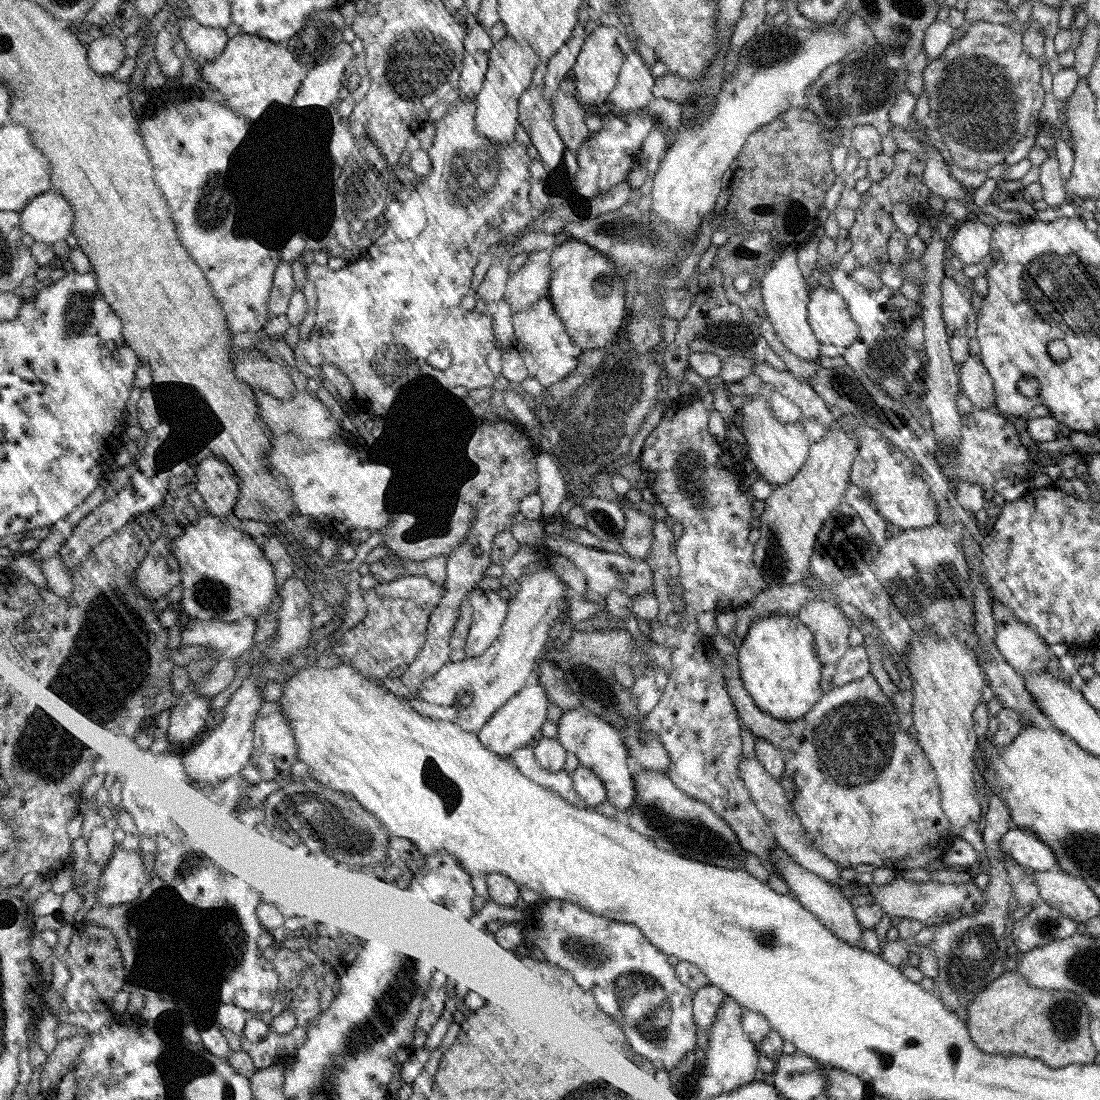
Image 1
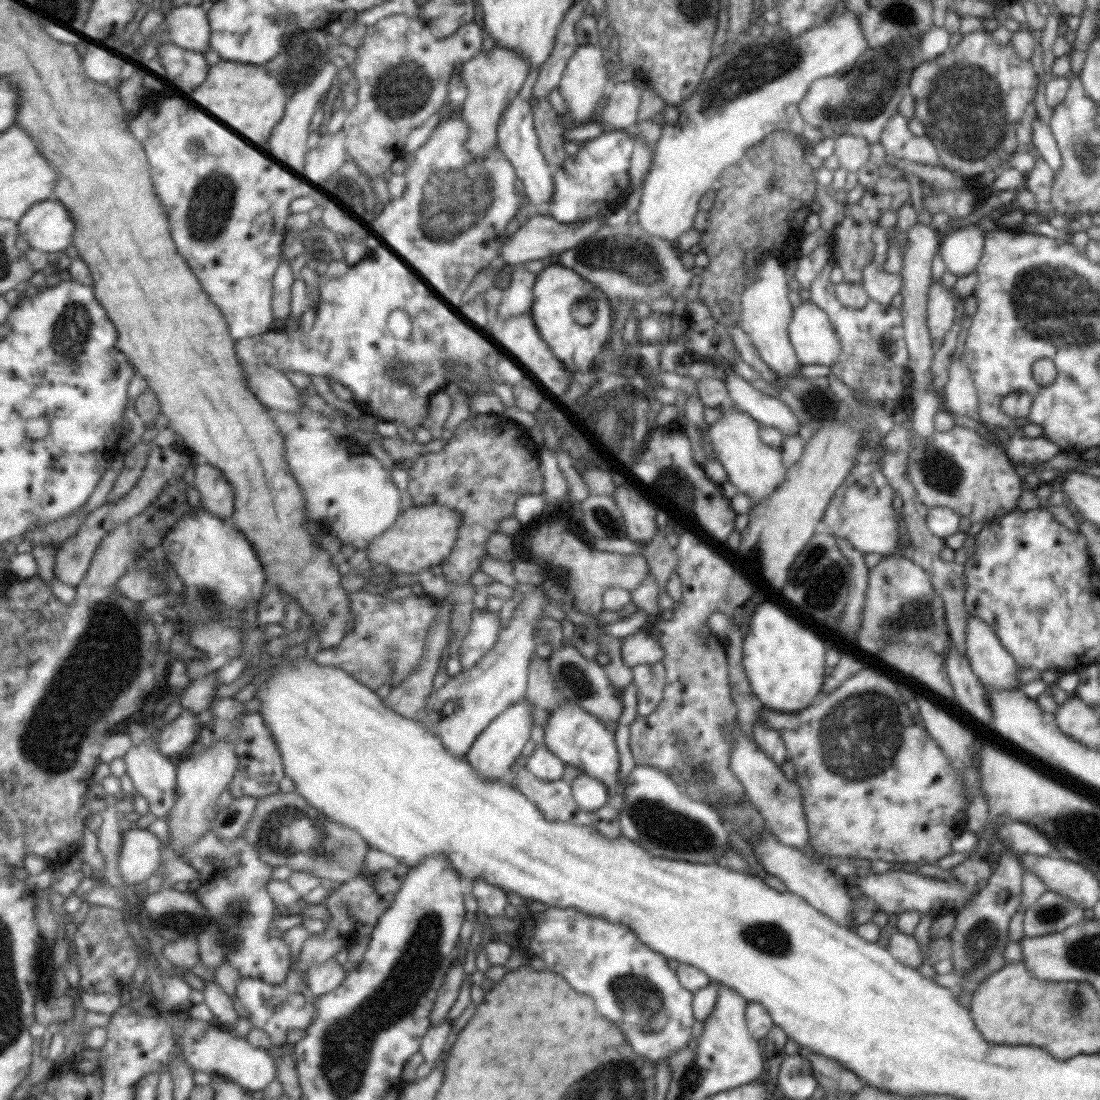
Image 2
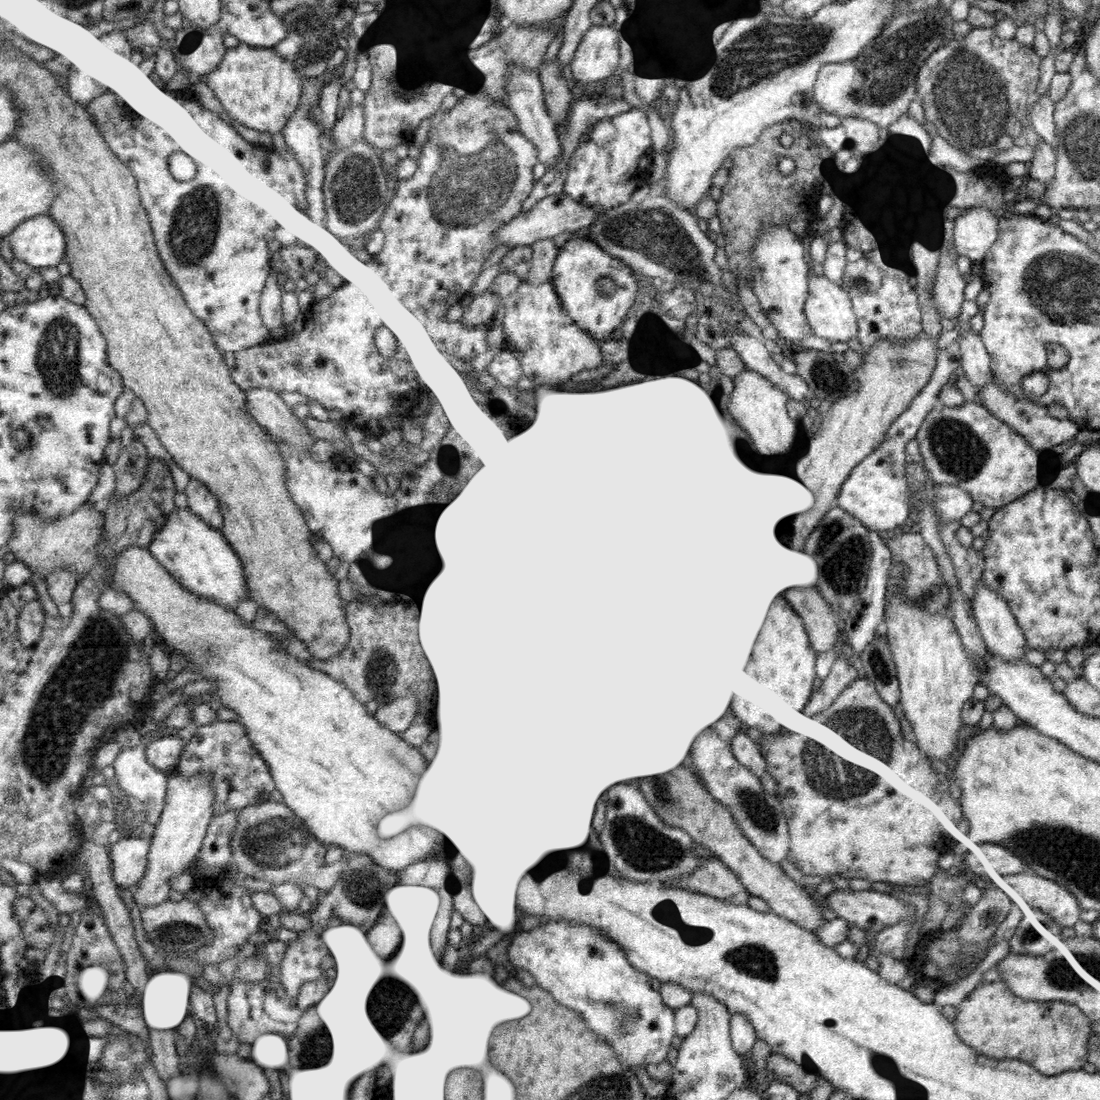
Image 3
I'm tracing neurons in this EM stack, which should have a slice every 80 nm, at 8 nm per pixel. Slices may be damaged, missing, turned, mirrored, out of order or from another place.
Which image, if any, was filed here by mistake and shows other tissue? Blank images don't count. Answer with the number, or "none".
none

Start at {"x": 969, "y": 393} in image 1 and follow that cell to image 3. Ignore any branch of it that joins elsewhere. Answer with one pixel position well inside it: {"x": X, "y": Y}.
{"x": 975, "y": 363}

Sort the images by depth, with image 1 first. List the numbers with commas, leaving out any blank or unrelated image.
1, 2, 3

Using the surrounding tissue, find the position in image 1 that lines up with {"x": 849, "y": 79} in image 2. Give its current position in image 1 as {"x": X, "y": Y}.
{"x": 858, "y": 66}

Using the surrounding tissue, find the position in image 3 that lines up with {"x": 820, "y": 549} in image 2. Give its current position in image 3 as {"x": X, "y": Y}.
{"x": 841, "y": 523}

